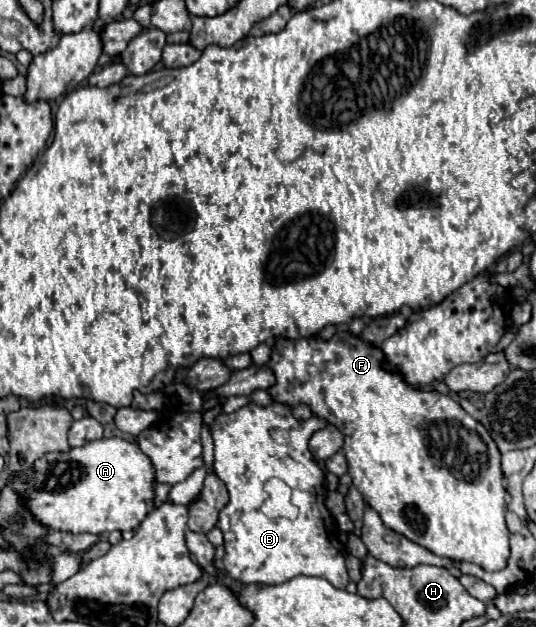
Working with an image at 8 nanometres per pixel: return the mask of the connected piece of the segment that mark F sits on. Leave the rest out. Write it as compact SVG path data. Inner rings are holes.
M338 329L330 339L320 339L318 335L308 339L276 337L270 349L272 355L268 367L274 371L276 381L266 389L268 395L286 407L304 403L318 419L324 419L340 433L344 433L342 447L352 447L352 453L348 453L348 473L352 483L364 501L378 511L386 527L426 547L438 557L470 561L484 567L486 571L504 569L504 563L510 555L508 527L504 519L506 489L502 485L498 447L482 423L470 417L448 393L420 391L406 383L398 371L384 369L382 349L362 341L348 329ZM366 447L404 447L404 461L398 459L392 451L388 457L382 457L384 461L368 453L360 453L360 449ZM450 447L456 447L456 459L446 463Z

